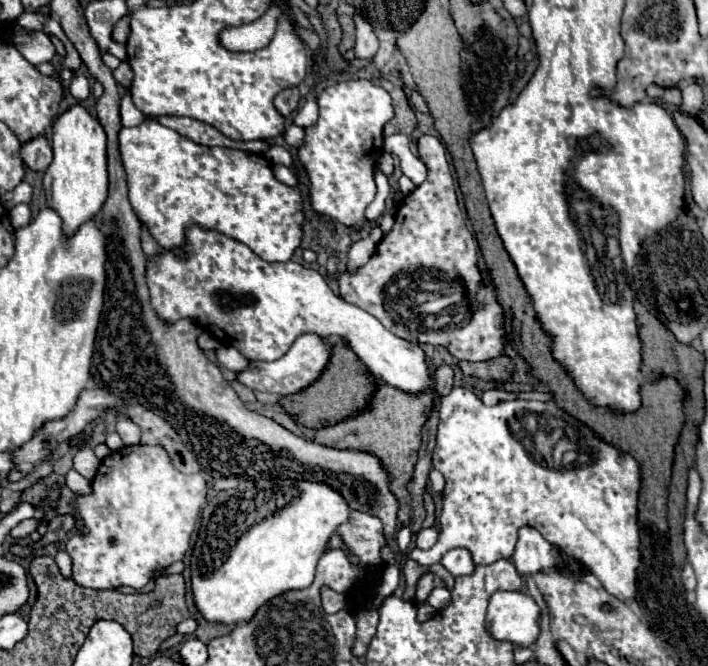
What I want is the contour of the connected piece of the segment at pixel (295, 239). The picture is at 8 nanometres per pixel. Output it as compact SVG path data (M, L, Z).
M146 118L134 128L120 130L120 154L128 174L130 202L138 218L150 228L160 246L180 246L184 242L184 226L192 222L220 230L230 238L244 242L266 262L288 262L302 240L302 196L298 188L284 186L272 174L270 162L262 154L252 154L234 148L202 146L162 126L156 118Z

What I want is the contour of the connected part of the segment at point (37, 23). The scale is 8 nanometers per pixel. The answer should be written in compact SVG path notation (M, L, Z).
M24 12L24 14L16 20L16 24L18 24L20 28L24 28L24 30L42 31L44 20L46 20L46 16L42 16L42 14L38 14L38 12Z

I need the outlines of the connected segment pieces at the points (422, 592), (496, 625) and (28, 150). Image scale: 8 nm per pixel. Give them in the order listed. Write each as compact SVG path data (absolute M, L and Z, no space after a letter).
M426 572L426 574L420 578L420 582L418 582L418 588L416 588L416 602L418 602L418 604L426 604L428 594L430 594L438 584L440 584L440 580L438 580L434 574Z
M496 592L490 598L486 626L488 634L500 642L528 648L538 636L540 608L524 592Z
M36 136L22 144L20 158L24 166L28 166L34 172L44 172L48 164L52 162L52 148L44 136Z

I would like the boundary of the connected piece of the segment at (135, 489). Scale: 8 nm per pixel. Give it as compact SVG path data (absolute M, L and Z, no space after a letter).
M124 446L106 456L92 480L90 494L76 494L72 500L74 516L84 522L86 532L76 534L66 542L66 552L72 558L74 582L82 588L108 590L118 586L144 588L154 570L168 568L184 558L192 530L206 502L206 480L200 474L182 474L168 462L168 452L162 446Z

